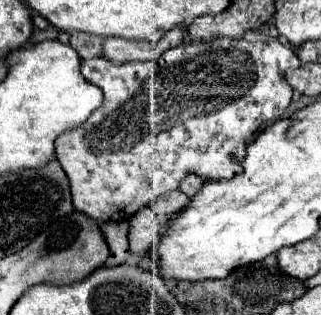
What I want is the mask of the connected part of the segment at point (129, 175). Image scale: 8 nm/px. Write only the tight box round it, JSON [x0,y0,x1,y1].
[56,30,300,222]

